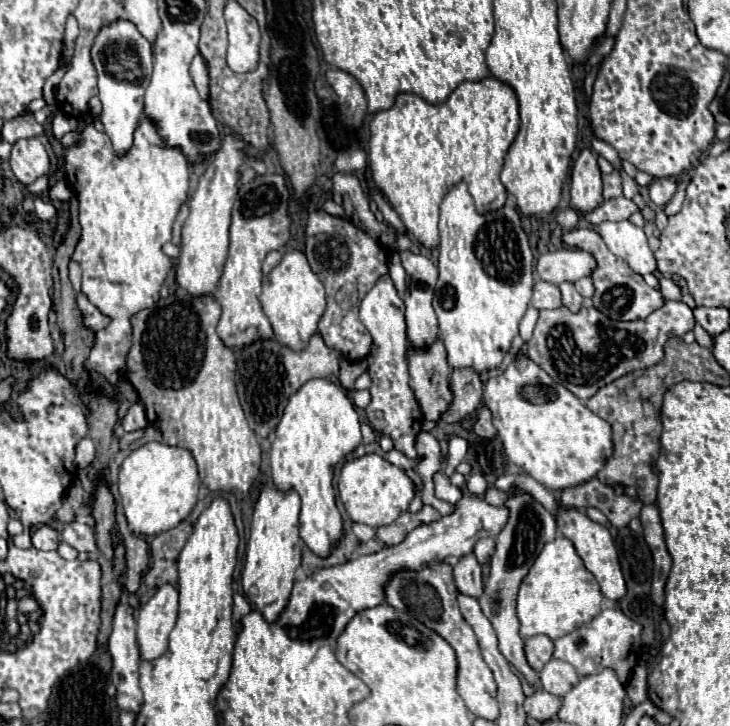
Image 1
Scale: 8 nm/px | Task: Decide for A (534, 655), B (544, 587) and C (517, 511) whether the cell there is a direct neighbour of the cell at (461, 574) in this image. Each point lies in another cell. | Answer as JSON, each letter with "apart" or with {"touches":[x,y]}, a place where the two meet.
{"A":"apart","B":"apart","C":{"touches":[482,589]}}

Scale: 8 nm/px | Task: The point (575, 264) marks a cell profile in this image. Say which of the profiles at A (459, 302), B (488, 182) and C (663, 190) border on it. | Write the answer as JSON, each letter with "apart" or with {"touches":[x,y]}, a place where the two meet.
{"A":{"touches":[534,267]},"B":"apart","C":"apart"}

